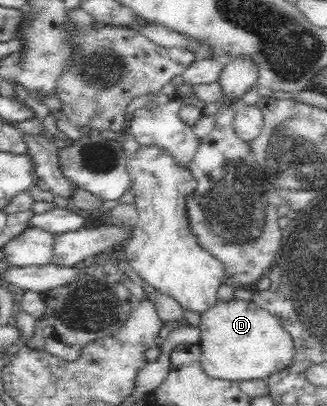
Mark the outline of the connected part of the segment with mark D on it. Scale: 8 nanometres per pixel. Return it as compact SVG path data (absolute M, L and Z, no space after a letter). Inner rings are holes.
M238 298L230 301L219 300L206 311L200 313L200 370L204 376L227 381L244 381L243 379L266 379L268 375L278 373L288 367L294 359L292 337L283 329L280 321L269 311L258 307L252 300Z

